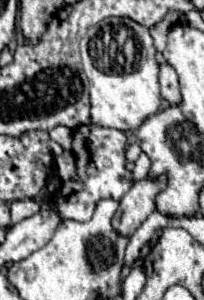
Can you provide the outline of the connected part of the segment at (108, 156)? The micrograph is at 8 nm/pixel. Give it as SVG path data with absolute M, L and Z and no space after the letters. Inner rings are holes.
M99 124L79 126L73 132L73 146L71 146L73 154L77 156L75 166L77 166L79 180L65 180L53 200L41 198L39 200L41 210L55 210L61 216L61 220L85 222L93 216L93 210L99 200L103 200L103 198L121 200L125 196L125 192L133 186L131 172L125 168L125 164L127 164L125 146L127 146L127 136L121 130L105 128Z

